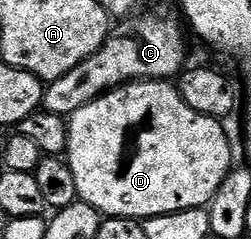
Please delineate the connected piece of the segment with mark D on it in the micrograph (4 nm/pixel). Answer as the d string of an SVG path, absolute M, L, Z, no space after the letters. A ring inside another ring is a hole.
M139 79L114 87L112 91L106 91L98 99L93 99L87 105L75 109L73 114L68 116L67 130L65 132L65 151L67 162L71 169L71 177L75 177L75 189L78 200L91 205L95 210L100 211L102 216L114 219L136 219L144 221L151 217L159 217L167 213L179 213L196 207L208 208L212 197L227 178L229 172L235 167L233 162L233 151L229 148L229 135L225 132L226 124L219 119L212 119L203 113L195 113L187 101L179 94L172 82L159 79Z

